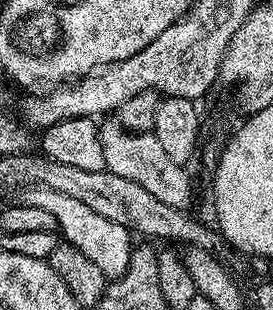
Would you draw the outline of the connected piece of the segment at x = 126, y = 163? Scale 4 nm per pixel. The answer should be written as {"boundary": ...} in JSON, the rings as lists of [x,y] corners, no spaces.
{"boundary":[[[114,117],[107,118],[99,126],[98,132],[100,145],[104,145],[106,170],[116,173],[116,177],[128,177],[128,181],[136,181],[136,185],[144,185],[144,189],[148,189],[148,193],[152,193],[156,201],[164,201],[164,205],[189,208],[194,187],[190,184],[190,175],[186,172],[188,170],[168,157],[155,135],[125,131]]]}

